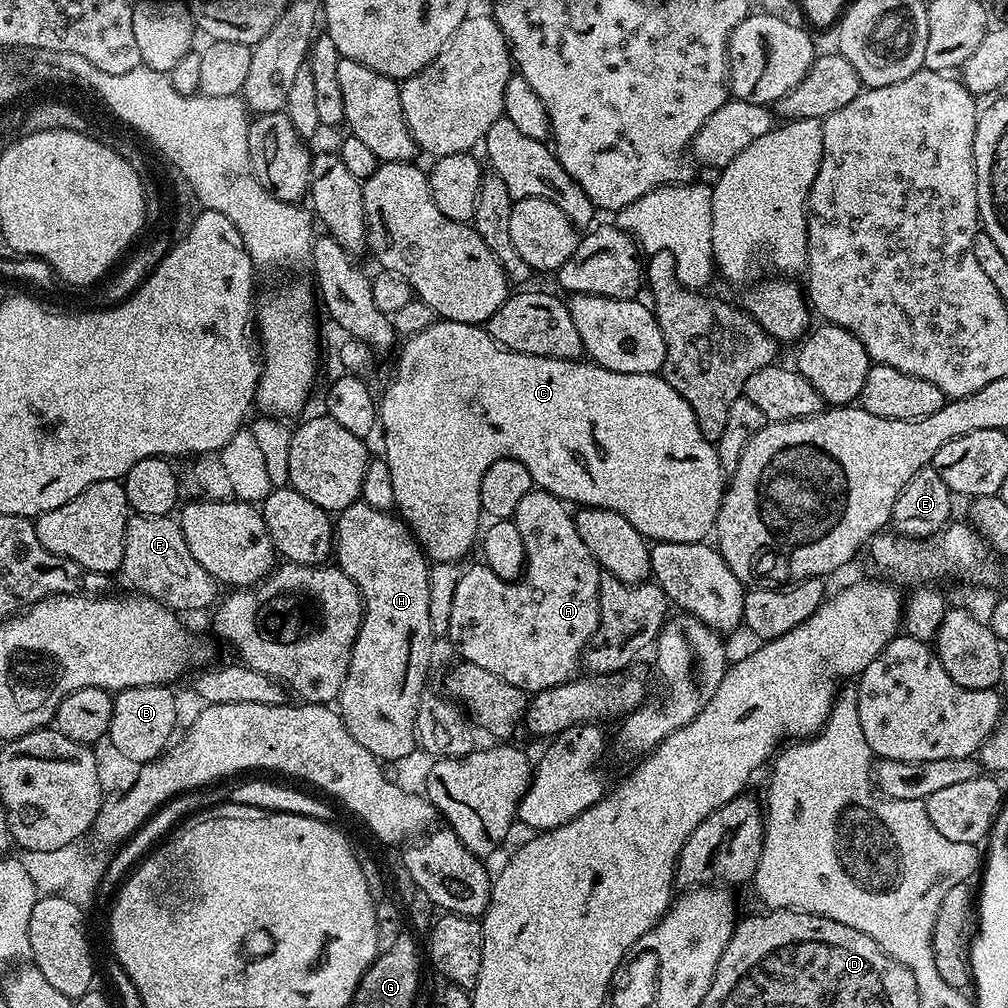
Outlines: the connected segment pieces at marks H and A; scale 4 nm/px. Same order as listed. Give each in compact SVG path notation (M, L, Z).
M357 502L343 508L334 520L334 560L341 570L355 582L364 602L364 616L352 647L350 666L346 682L338 697L338 711L344 720L346 730L354 734L366 750L381 762L400 760L412 751L417 751L416 715L420 695L426 690L424 679L432 664L432 643L430 630L430 561L423 548L413 536L411 528L399 515L383 512L374 506Z
M533 488L519 499L512 519L522 536L525 567L519 580L503 580L493 572L461 571L451 607L447 639L452 639L461 661L482 666L498 674L510 686L529 694L564 684L577 675L576 659L589 647L600 625L600 577L602 569L586 550L579 537L575 519L567 505L544 489Z

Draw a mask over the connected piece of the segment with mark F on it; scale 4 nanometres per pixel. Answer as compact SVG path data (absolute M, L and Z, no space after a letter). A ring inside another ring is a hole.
M171 515L128 517L124 557L120 563L122 576L133 584L137 593L157 600L177 613L192 612L195 608L211 609L217 603L218 582L190 554L179 523Z

